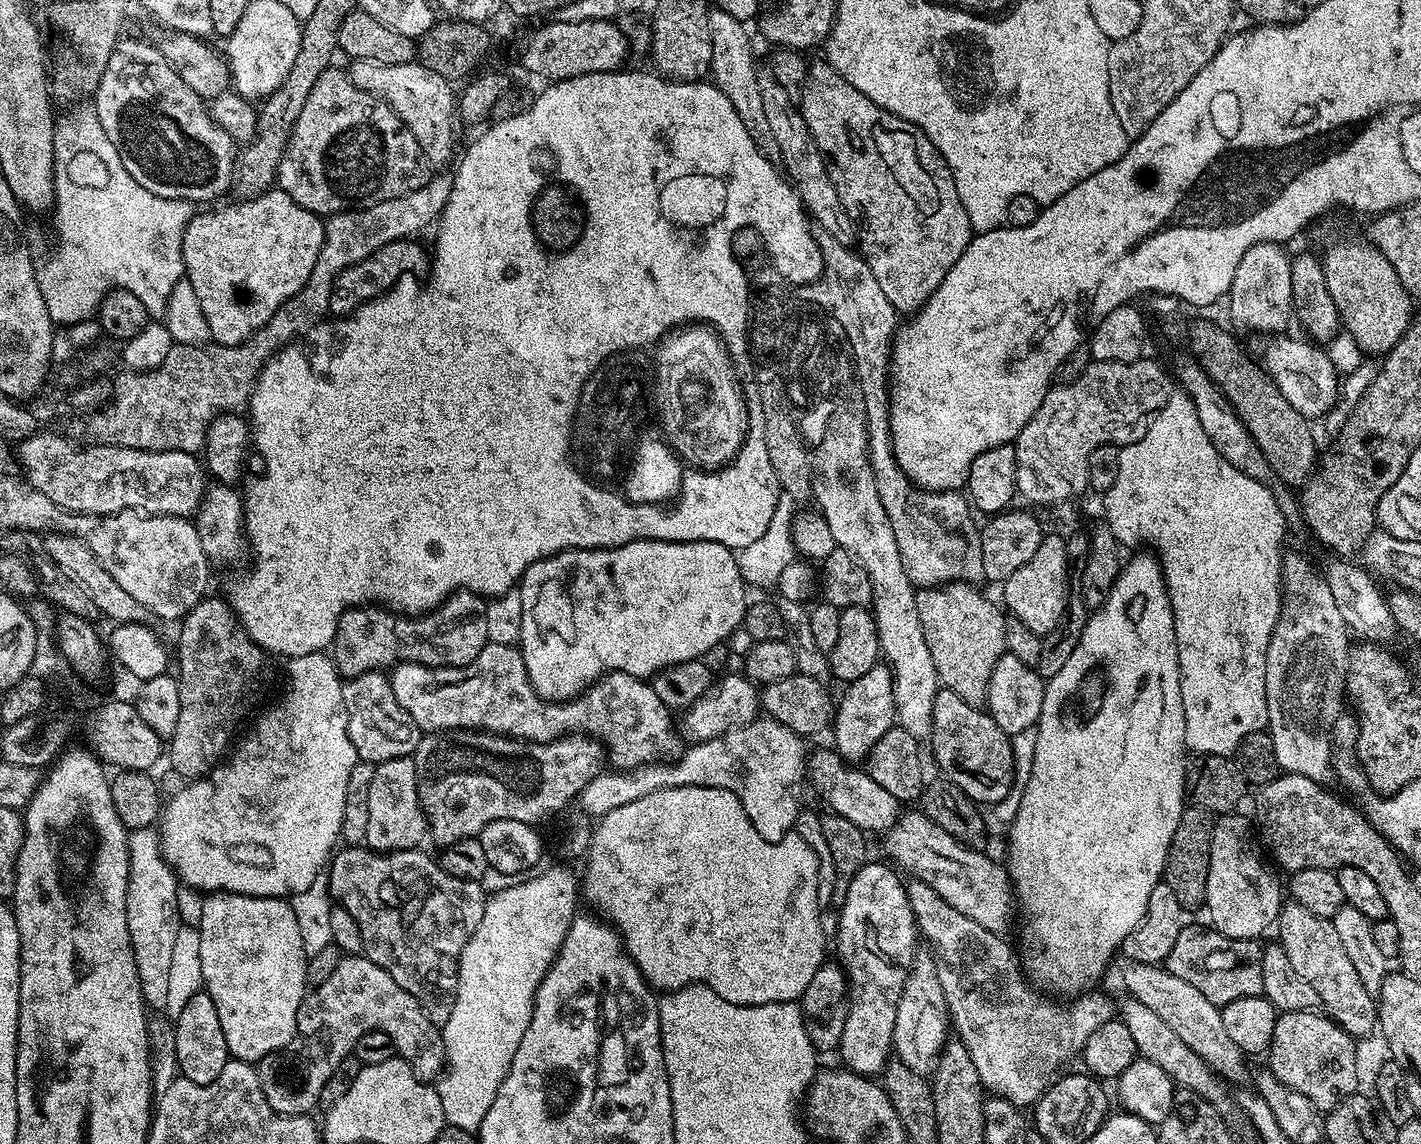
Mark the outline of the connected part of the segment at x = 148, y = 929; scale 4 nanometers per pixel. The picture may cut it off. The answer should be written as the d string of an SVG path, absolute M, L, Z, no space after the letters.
M155 827L134 829L128 833L130 850L130 874L126 886L126 926L130 926L130 942L134 950L134 962L138 966L138 978L142 986L142 998L153 1013L164 1012L169 984L169 967L172 960L173 945L182 925L178 912L178 877L166 862L160 845L160 833Z

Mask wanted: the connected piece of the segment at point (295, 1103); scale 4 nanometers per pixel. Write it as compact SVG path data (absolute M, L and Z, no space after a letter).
M345 955L334 974L330 974L320 988L313 988L305 995L298 1010L292 1049L271 1052L255 1061L266 1102L270 1102L278 1114L309 1115L313 1111L311 1108L319 1105L326 1078L334 1074L342 1058L353 1055L358 1038L371 1032L390 1034L396 1055L414 1070L414 1078L435 1081L444 1070L444 1037L441 1029L429 1022L421 1001L416 998L367 955Z

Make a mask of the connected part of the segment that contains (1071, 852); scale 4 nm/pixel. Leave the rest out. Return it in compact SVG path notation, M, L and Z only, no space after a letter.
M1155 555L1152 556L1136 556L1132 561L1125 563L1120 569L1120 577L1114 582L1114 586L1110 590L1110 594L1104 599L1104 604L1100 608L1095 609L1091 613L1092 616L1088 621L1083 621L1080 629L1080 637L1078 638L1078 646L1074 646L1074 654L1070 654L1070 659L1062 666L1062 670L1058 670L1058 674L1054 674L1054 678L1050 678L1044 685L1044 697L1042 698L1042 714L1040 715L1040 723L1036 725L1036 733L1038 734L1038 746L1034 750L1034 766L1030 766L1030 778L1022 786L1024 793L1022 794L1022 802L1018 806L1018 814L1012 819L1008 836L1008 846L1010 848L1010 860L1006 862L1006 868L1011 873L1011 881L1014 885L1015 895L1018 897L1019 905L1024 906L1024 912L1032 919L1032 932L1036 935L1036 940L1040 943L1040 972L1057 988L1060 992L1072 992L1068 994L1080 994L1085 990L1091 989L1092 984L1104 971L1108 968L1108 963L1112 960L1112 955L1119 953L1124 947L1124 939L1126 934L1130 934L1130 930L1134 930L1138 926L1138 922L1142 922L1142 918L1146 914L1146 902L1150 902L1150 890L1154 890L1156 884L1161 883L1164 875L1164 867L1166 866L1166 858L1170 850L1170 842L1174 838L1174 830L1178 830L1178 822L1182 818L1186 807L1186 793L1184 791L1184 774L1186 771L1186 759L1184 760L1184 752L1186 753L1186 710L1182 710L1182 686L1180 685L1180 667L1178 666L1178 642L1174 634L1174 614L1172 613L1172 603L1168 597L1168 588L1164 585L1164 571L1160 569L1159 559Z

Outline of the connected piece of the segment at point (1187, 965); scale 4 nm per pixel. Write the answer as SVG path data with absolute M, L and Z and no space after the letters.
M1186 926L1174 941L1166 961L1166 967L1174 978L1190 982L1202 995L1217 1006L1234 1002L1234 998L1258 996L1264 991L1262 986L1262 954L1264 948L1259 939L1235 940L1204 928Z

